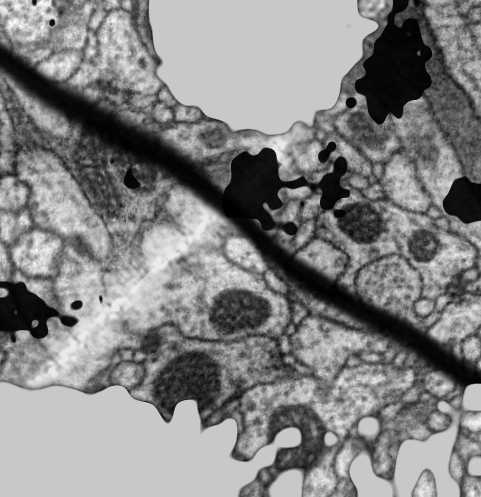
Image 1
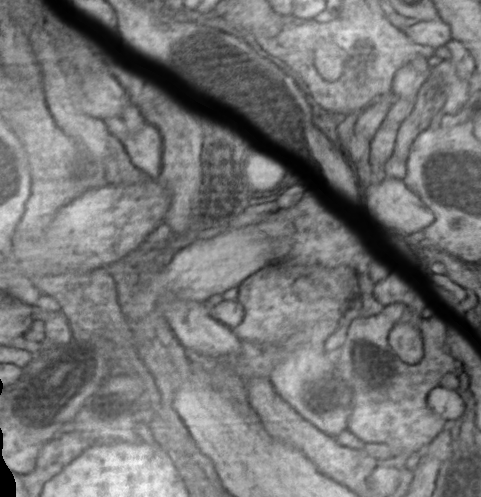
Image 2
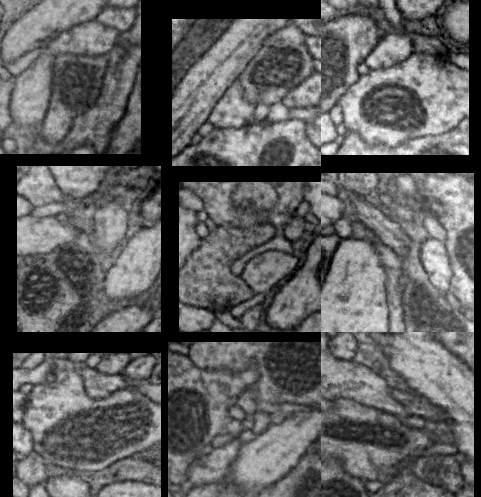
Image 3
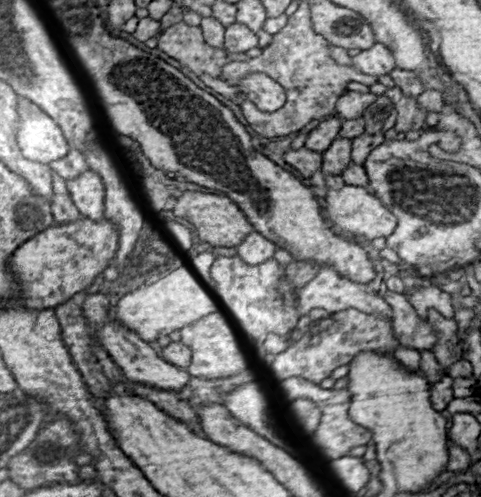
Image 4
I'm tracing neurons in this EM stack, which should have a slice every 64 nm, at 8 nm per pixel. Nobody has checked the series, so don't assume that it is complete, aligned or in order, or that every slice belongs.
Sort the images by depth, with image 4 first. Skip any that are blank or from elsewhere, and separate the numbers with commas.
4, 2, 1, 3

